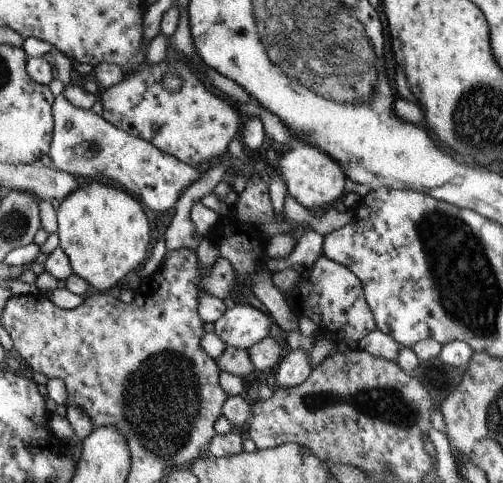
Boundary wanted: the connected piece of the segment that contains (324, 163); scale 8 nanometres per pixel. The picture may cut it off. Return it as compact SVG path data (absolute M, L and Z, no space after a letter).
M302 142L298 147L292 147L278 158L274 166L286 183L287 193L306 209L324 208L324 205L332 205L334 201L340 201L340 197L344 197L346 171L342 171L342 165L326 155L326 151L320 151L310 143Z

